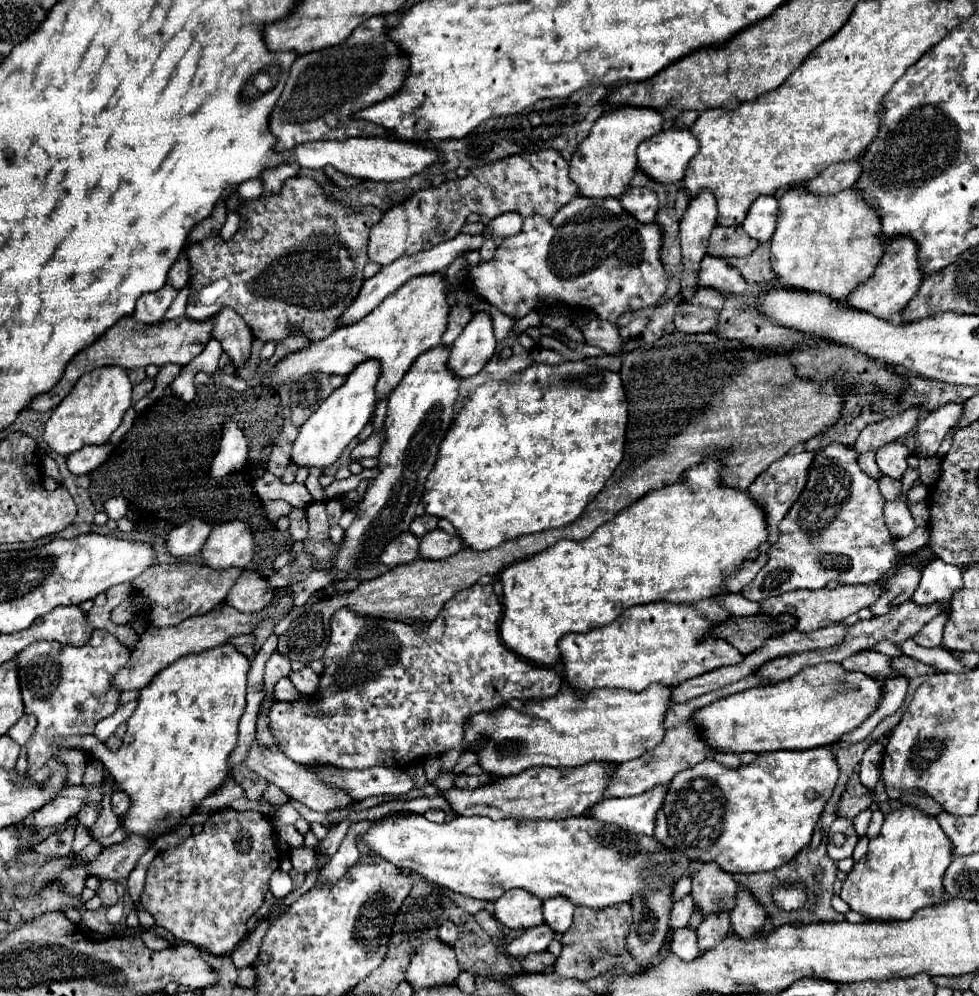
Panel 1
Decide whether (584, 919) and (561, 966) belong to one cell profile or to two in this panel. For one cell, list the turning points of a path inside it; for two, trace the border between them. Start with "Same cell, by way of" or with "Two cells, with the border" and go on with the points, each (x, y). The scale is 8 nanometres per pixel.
Same cell, by way of (570, 956)

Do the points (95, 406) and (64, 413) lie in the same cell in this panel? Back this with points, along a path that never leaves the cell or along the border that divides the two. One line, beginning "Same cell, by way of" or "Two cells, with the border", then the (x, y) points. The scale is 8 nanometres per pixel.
Same cell, by way of (79, 403)

